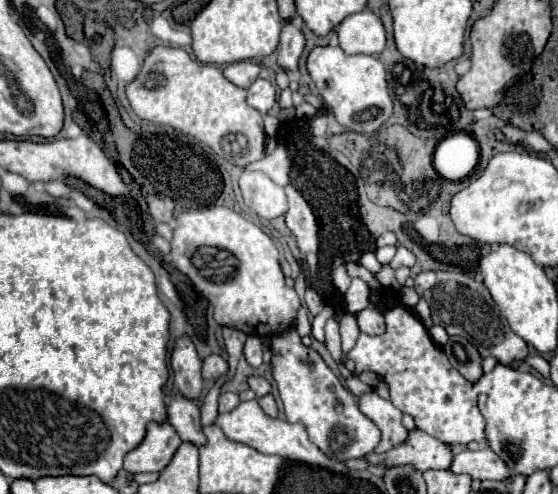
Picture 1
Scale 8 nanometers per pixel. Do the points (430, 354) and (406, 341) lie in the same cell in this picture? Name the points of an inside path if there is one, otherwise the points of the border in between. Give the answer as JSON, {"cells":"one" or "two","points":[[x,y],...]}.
{"cells":"one","points":[[430,348],[419,348]]}

